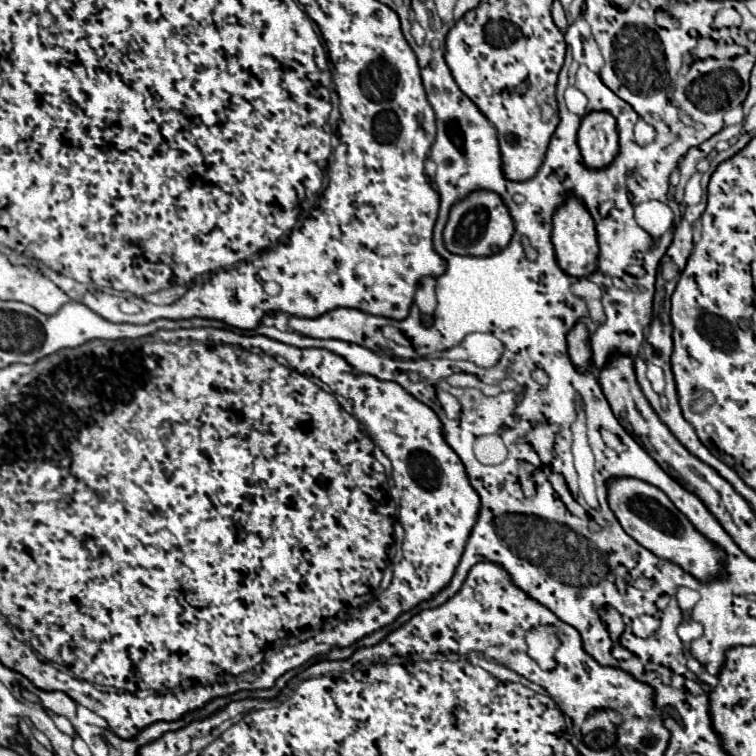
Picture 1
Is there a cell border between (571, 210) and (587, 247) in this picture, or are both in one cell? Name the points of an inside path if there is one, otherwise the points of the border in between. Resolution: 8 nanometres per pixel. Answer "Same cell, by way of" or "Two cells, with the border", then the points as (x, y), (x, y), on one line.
Same cell, by way of (583, 220)

